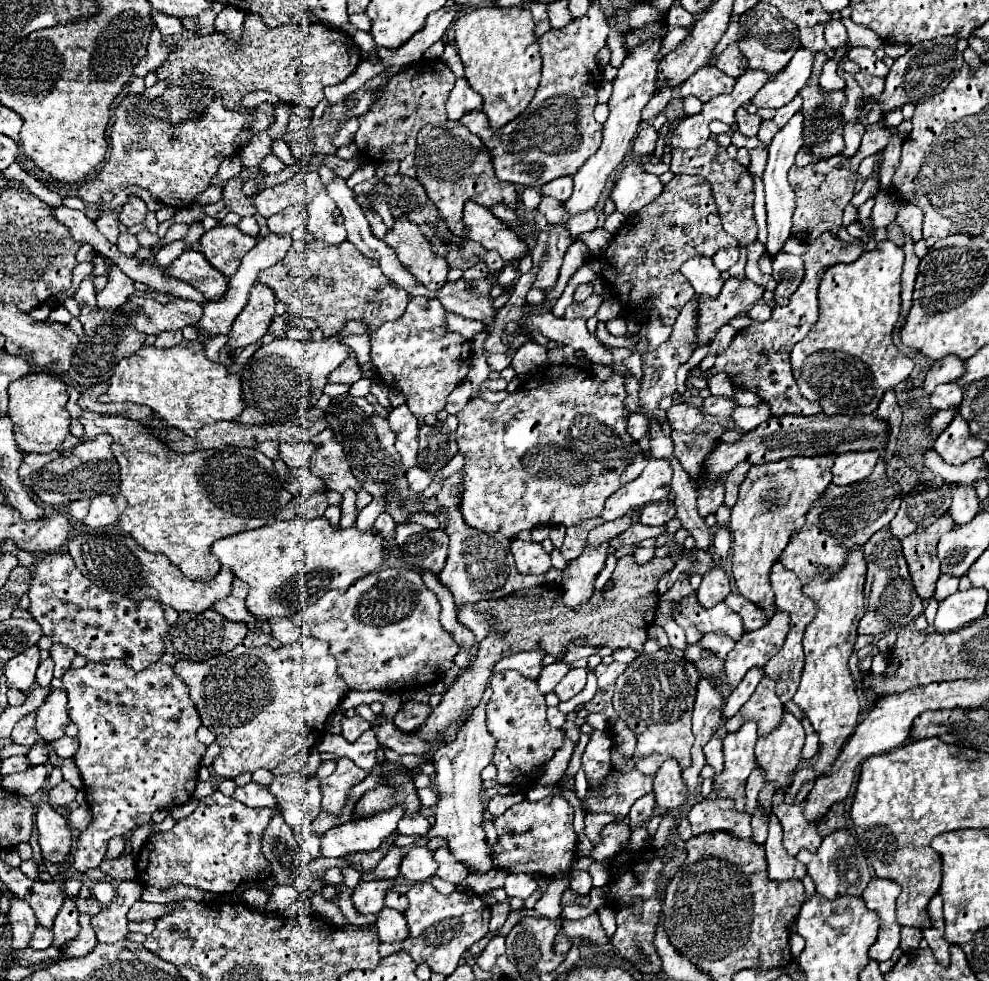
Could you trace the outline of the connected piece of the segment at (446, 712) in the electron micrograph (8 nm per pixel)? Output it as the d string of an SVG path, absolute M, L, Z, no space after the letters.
M624 555L618 559L618 565L610 577L612 587L594 589L588 603L580 605L578 609L570 609L568 605L564 605L562 587L552 583L544 583L532 589L520 589L496 601L478 601L474 609L482 615L492 617L492 633L478 645L472 665L460 673L454 685L442 695L440 705L430 713L426 723L416 733L424 741L430 741L432 749L436 751L440 747L438 733L450 723L456 723L466 711L476 707L476 701L482 699L482 693L488 685L492 667L498 663L498 659L504 659L512 653L544 651L560 659L564 651L574 643L574 639L584 639L590 647L630 647L640 655L648 639L646 631L656 619L658 581L674 565L676 561L670 555L662 559L654 557L644 565L638 565L634 561L634 555Z

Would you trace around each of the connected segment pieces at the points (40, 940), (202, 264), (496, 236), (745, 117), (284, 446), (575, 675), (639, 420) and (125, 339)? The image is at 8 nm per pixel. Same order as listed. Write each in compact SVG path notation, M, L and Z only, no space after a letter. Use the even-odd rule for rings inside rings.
M38 925L36 931L32 933L30 947L32 947L32 949L46 949L46 947L50 947L50 945L52 945L52 931Z
M194 249L184 251L168 269L168 277L180 279L192 287L196 287L206 301L218 301L228 291L228 279L220 275L214 267L210 267L208 259Z
M466 201L462 223L466 227L466 237L478 241L484 249L494 249L504 261L522 259L526 255L528 243L524 243L512 229L500 223L486 207Z
M740 107L736 111L736 123L738 123L738 131L746 137L756 137L758 129L760 129L760 115L758 113L748 113L744 107Z
M308 441L308 443L280 443L279 453L280 459L288 465L288 467L308 467L310 465L310 457L316 451L316 447Z
M570 669L554 689L558 699L568 701L576 693L580 693L584 689L584 685L586 685L586 673L588 673L586 669Z
M630 413L630 417L628 417L628 435L636 441L636 439L644 437L644 433L648 433L648 419L644 415Z
M84 279L74 295L80 305L80 323L84 325L84 335L80 337L80 349L72 357L72 383L76 389L86 391L92 385L104 383L114 375L114 367L120 359L136 353L142 345L146 335L140 335L128 327L128 319L120 319L118 311L98 311L96 309L96 291L90 279Z

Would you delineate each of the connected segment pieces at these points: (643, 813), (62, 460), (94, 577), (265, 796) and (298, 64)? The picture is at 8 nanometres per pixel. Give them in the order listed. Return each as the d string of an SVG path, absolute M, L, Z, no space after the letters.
M652 793L640 797L640 799L632 805L632 809L630 809L630 813L628 813L630 827L636 829L636 827L640 827L640 825L646 825L646 823L652 819L654 805L656 805L656 803L654 803L654 795L652 795Z
M98 435L92 441L84 441L72 449L68 457L58 457L42 469L26 475L22 479L24 487L28 487L40 501L48 505L70 505L76 499L94 499L100 493L116 493L118 491L118 463L114 463L114 455L110 451L112 437Z
M86 533L76 535L68 541L68 551L76 563L78 569L88 569L88 579L112 593L120 593L132 601L142 599L156 599L162 605L168 605L176 609L178 613L190 611L190 613L202 613L206 609L212 609L214 603L226 599L232 591L234 575L228 569L220 569L220 573L208 581L190 581L182 575L182 571L170 563L166 555L148 553L144 547L140 547L132 537L128 535L116 535L116 533Z
M250 781L244 787L236 787L232 797L248 807L276 807L278 805L278 799L276 795L270 793L270 787L254 783L254 781Z
M256 13L246 15L240 39L246 43L244 49L236 47L238 41L228 43L228 39L216 31L206 37L196 37L186 31L166 37L164 41L178 45L158 69L158 79L170 81L170 87L158 99L170 105L168 115L172 115L172 123L180 123L180 119L188 119L188 115L200 115L212 95L222 95L224 105L234 111L252 111L240 107L240 99L260 89L278 95L288 105L306 105L312 109L324 99L324 87L342 83L360 61L360 47L342 29L322 23L282 25L272 29L264 25L262 17Z

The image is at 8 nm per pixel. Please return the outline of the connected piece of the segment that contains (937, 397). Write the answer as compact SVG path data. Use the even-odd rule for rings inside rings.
M942 383L930 395L930 405L934 409L958 409L962 403L964 389L958 383Z

